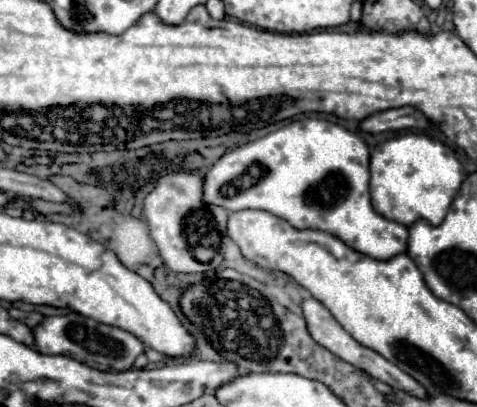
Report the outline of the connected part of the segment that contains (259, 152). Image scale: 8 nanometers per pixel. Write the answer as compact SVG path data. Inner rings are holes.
M306 116L300 120L292 120L270 124L256 133L268 133L252 143L246 143L224 157L208 171L204 177L204 201L212 205L220 205L228 211L240 209L262 209L274 213L296 229L322 229L342 239L348 247L386 261L396 253L406 251L408 229L402 223L390 221L376 213L370 203L370 151L364 139L342 125L330 123L322 117Z

